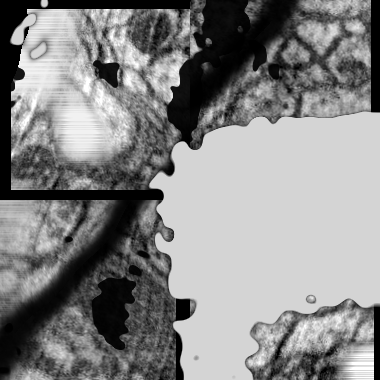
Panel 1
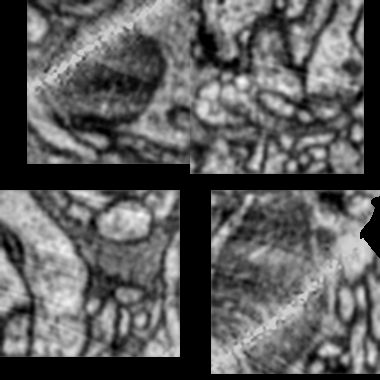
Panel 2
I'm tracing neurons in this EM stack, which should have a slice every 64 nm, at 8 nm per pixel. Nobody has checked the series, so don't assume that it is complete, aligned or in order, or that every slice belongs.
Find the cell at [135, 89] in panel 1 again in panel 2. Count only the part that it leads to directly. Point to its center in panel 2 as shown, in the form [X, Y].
[78, 213]

